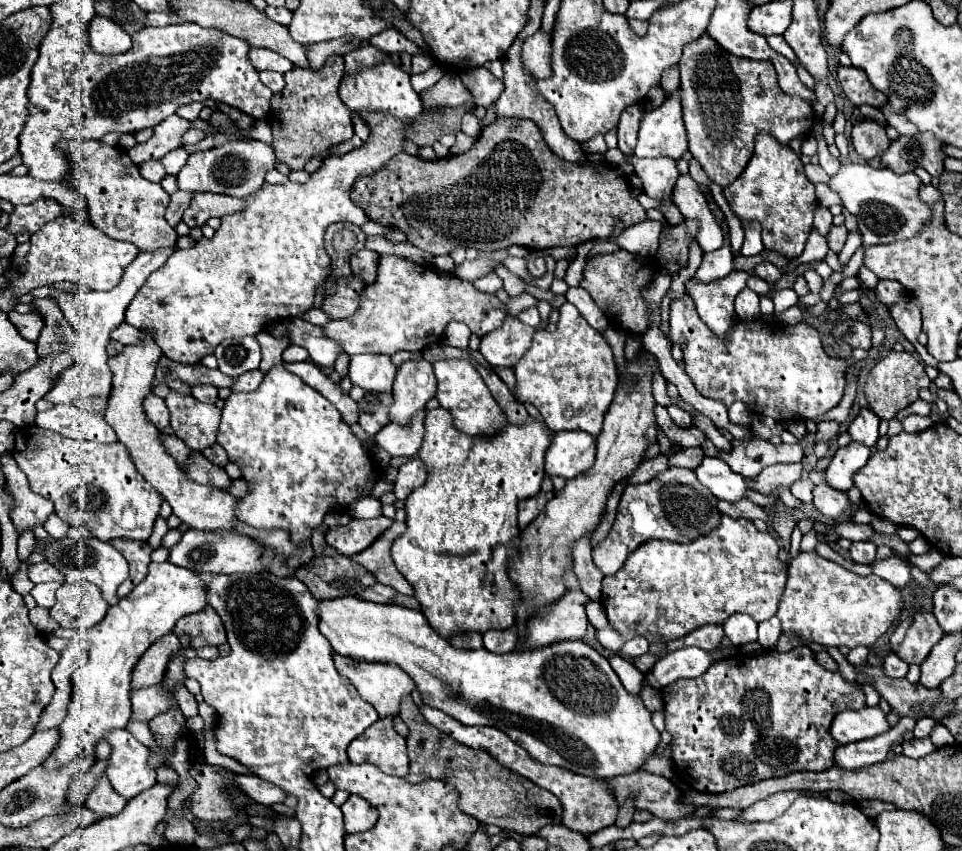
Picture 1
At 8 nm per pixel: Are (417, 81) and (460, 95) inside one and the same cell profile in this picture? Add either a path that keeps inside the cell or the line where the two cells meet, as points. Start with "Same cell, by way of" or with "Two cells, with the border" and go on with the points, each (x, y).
Two cells, with the border (420, 94), (422, 91), (426, 91), (426, 89), (436, 85), (448, 70)

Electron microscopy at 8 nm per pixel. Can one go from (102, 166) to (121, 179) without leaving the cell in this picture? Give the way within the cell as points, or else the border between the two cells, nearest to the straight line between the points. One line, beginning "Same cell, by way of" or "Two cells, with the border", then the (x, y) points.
Same cell, by way of (107, 179)

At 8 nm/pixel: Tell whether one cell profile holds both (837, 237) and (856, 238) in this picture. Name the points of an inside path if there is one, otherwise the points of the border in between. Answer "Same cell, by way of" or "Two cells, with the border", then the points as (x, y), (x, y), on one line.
Two cells, with the border (838, 254), (840, 253), (840, 251), (842, 251), (846, 241), (848, 240), (849, 232)

